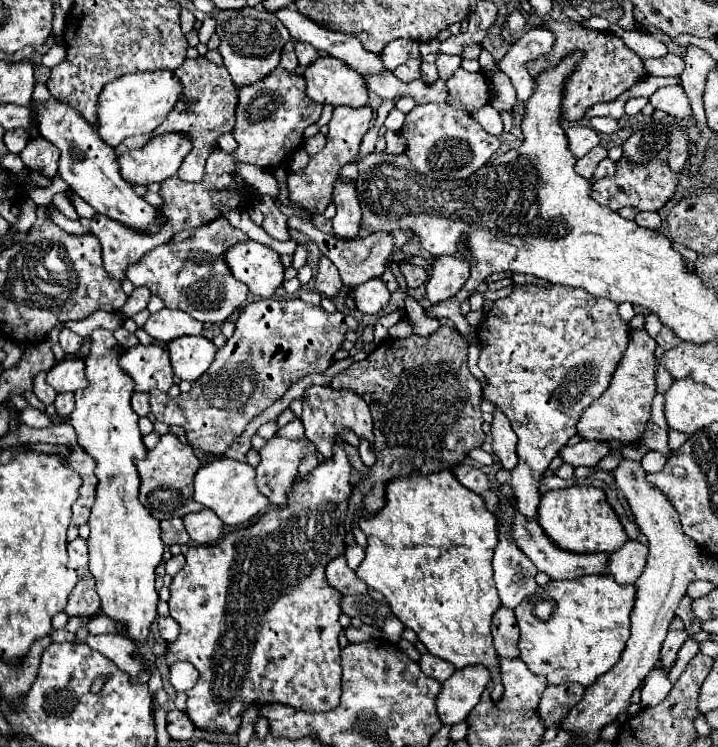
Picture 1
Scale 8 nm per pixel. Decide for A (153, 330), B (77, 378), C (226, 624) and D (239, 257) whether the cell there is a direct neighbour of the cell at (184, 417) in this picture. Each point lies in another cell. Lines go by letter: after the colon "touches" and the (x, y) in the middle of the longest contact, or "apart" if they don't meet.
A: apart
B: apart
C: apart
D: touches (263, 297)

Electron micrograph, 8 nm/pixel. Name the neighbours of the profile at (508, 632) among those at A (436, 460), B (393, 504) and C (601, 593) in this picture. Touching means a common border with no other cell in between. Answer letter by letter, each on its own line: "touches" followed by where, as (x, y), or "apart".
A: apart
B: touches (492, 634)
C: touches (518, 633)

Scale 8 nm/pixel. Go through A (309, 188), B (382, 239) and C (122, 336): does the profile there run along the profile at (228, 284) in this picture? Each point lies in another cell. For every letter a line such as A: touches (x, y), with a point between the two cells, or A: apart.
A: apart
B: apart
C: apart

